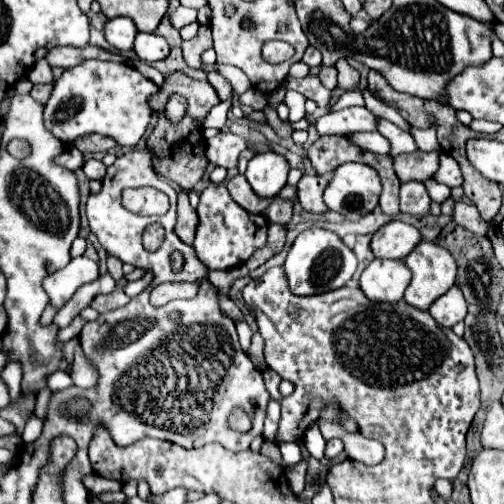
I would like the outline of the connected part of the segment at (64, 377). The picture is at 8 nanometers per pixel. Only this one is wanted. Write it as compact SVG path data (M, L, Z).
M56 371L56 375L52 375L50 381L48 381L48 387L50 387L52 391L64 391L64 389L68 389L68 387L73 385L74 383L70 374L62 371Z

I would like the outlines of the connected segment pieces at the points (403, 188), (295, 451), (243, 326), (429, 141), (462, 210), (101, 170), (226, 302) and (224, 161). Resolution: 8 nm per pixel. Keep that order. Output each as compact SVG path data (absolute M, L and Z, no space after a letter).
M408 181L400 185L400 211L416 217L428 215L430 197L420 181Z
M282 442L278 446L287 467L292 467L301 461L302 453L295 442Z
M242 319L242 323L236 325L236 331L238 331L238 337L240 337L240 345L242 345L242 349L246 351L246 349L250 347L250 339L252 339L252 331L250 331L248 323Z
M410 127L410 135L414 137L418 149L422 149L422 151L440 149L438 139L436 139L436 131L434 131L434 129L418 129L418 127Z
M456 201L456 203L454 203L452 219L454 219L458 225L462 225L464 229L472 231L472 233L486 235L486 231L488 231L488 223L480 217L476 205L466 203L466 201Z
M88 159L82 167L82 171L90 177L90 179L102 179L106 175L106 165L98 159Z
M217 292L217 296L219 299L220 308L223 312L225 312L227 315L232 315L234 319L242 319L242 313L240 313L240 309L234 303L234 301L221 295L219 292Z
M212 137L206 141L206 159L212 165L232 169L238 163L238 153L246 149L242 137Z

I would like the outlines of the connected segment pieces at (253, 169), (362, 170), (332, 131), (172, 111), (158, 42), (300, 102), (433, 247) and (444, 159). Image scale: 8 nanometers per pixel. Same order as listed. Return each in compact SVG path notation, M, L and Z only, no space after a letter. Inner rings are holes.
M266 151L266 153L256 153L250 159L244 177L248 179L256 195L274 197L286 185L288 171L290 165L282 155L274 151Z
M344 163L326 187L324 203L344 217L362 217L378 205L380 191L382 183L372 167L364 163Z
M348 107L316 121L318 135L342 135L348 131L376 131L378 119L366 107Z
M174 95L174 97L170 99L170 103L168 103L168 117L170 117L172 121L180 121L182 115L184 115L184 109L186 109L186 103L182 101L182 97ZM178 101L180 101L180 109L176 109L176 107L178 107Z
M140 33L134 43L134 51L144 61L162 61L170 55L170 45L156 33Z
M286 91L286 97L284 97L282 103L286 103L288 109L290 109L290 117L288 117L290 123L296 123L296 121L300 121L304 117L304 101L306 99L304 99L302 93Z
M422 241L404 259L412 271L412 281L404 291L404 301L418 309L428 309L456 281L456 261L452 253L432 241Z
M442 153L440 155L440 169L436 171L434 179L438 183L448 185L448 187L460 187L462 185L462 173L460 173L458 163L452 157L448 157L446 153Z

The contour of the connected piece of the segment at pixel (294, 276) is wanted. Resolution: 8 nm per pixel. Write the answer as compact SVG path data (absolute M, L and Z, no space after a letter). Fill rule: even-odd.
M310 227L296 237L292 249L288 251L284 271L294 295L318 295L344 287L352 279L356 271L356 263L358 261L354 251L348 249L334 231Z

